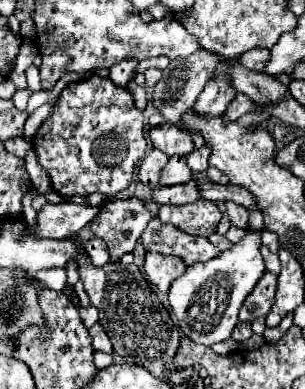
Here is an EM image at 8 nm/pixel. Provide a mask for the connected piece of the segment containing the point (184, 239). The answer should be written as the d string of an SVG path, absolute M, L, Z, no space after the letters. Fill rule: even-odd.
M152 219L148 223L148 229L142 233L142 243L146 251L176 255L186 265L210 261L220 255L220 249L216 249L208 239L200 235L188 235L174 225L164 225L160 219Z

